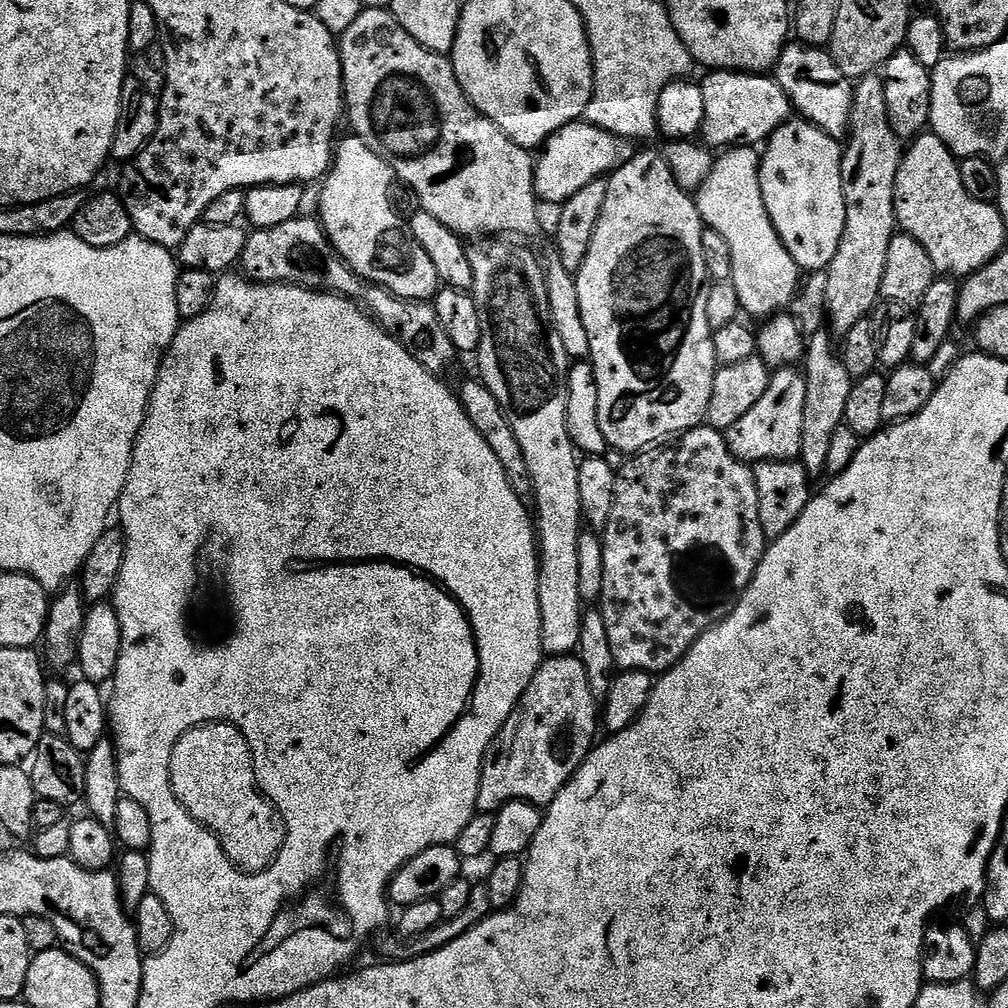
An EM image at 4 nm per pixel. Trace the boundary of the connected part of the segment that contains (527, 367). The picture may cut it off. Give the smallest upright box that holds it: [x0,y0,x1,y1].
[468,238,586,658]

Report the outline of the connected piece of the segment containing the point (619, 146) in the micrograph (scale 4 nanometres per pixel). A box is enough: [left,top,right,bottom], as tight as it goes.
[534,120,635,206]

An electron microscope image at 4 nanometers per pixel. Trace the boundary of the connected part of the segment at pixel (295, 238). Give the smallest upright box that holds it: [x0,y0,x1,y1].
[239,218,458,373]

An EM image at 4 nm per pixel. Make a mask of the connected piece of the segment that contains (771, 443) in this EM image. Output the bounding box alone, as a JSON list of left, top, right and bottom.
[726,367,806,466]

